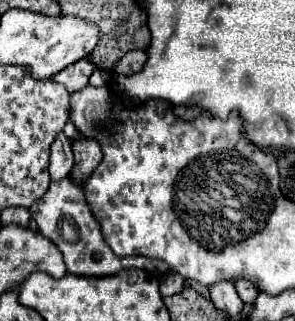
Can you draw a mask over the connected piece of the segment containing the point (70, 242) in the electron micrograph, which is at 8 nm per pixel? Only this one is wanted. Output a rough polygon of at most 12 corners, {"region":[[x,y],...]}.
{"region":[[70,178],[30,208],[70,274],[110,276],[118,258]]}

